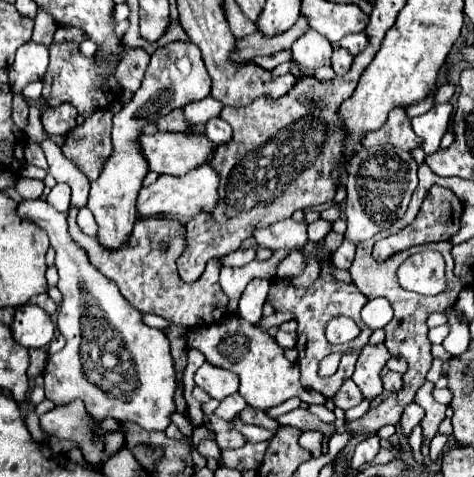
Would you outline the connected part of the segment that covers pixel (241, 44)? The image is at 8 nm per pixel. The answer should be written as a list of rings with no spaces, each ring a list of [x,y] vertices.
[[[300,17],[298,23],[282,35],[276,35],[276,37],[270,37],[270,39],[264,39],[260,33],[246,35],[244,39],[236,39],[236,49],[230,55],[230,59],[236,65],[244,65],[244,63],[252,63],[254,57],[258,57],[258,55],[272,55],[276,51],[290,49],[294,39],[306,29],[308,29],[308,23],[306,23],[304,17]]]

